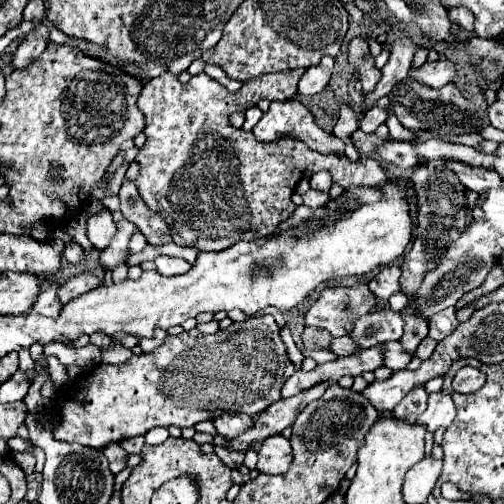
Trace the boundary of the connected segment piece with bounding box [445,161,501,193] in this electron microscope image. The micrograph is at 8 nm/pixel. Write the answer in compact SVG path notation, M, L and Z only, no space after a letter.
M447 161L445 167L459 177L463 187L467 187L469 191L475 191L475 193L485 193L487 189L501 185L501 177L493 169L465 165L461 161Z

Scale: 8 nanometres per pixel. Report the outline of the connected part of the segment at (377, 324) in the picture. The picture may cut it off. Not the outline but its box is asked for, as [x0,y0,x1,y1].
[351,309,403,349]

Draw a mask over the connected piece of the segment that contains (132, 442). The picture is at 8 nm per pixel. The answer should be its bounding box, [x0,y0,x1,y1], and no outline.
[121,437,145,453]

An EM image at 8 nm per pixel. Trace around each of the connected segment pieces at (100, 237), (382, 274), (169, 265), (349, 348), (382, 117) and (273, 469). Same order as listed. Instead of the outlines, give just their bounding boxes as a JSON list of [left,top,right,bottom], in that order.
[[87,209,117,251],[369,265,401,301],[155,257,191,277],[329,337,357,355],[359,107,387,133],[257,435,291,475]]

